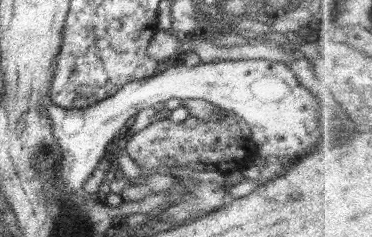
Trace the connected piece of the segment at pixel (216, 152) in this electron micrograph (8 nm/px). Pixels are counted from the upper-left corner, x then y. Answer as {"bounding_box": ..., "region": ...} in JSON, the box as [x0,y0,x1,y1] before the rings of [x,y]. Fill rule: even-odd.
{"bounding_box":[126,109,258,176],"region":[[[220,109],[220,117],[216,119],[201,120],[189,115],[180,123],[169,118],[156,118],[143,131],[127,137],[126,151],[128,155],[142,168],[148,170],[147,176],[162,171],[170,172],[169,165],[164,164],[167,158],[177,160],[177,168],[190,168],[191,170],[216,170],[227,174],[234,170],[242,171],[253,164],[252,156],[258,156],[252,133],[248,124],[239,115],[231,111]]]}

